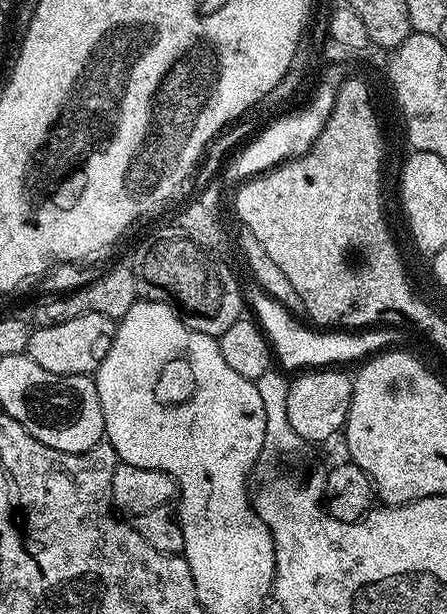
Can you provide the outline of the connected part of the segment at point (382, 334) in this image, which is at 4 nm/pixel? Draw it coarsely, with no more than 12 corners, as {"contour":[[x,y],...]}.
{"contour":[[254,281],[242,284],[274,356],[289,369],[360,362],[394,348],[391,329],[305,327]]}

